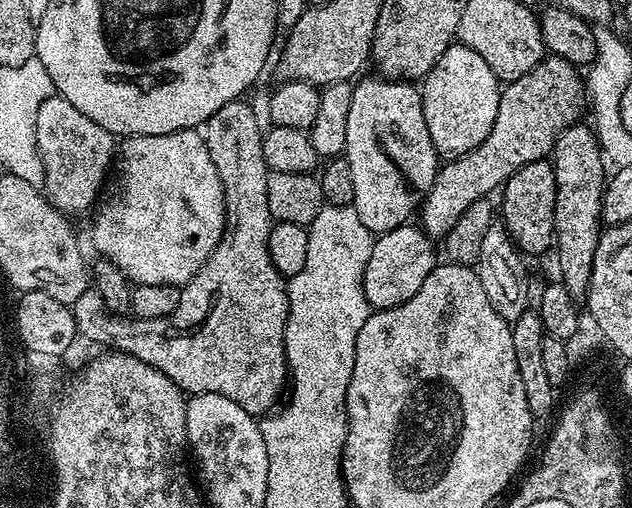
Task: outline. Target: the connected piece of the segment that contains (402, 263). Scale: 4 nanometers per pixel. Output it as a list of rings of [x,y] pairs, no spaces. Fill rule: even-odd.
[[[406,223],[401,228],[389,232],[381,232],[373,239],[370,262],[366,262],[364,275],[364,293],[369,309],[393,308],[404,304],[426,282],[426,274],[430,274],[438,263],[436,252],[432,249],[433,237],[423,227]]]

